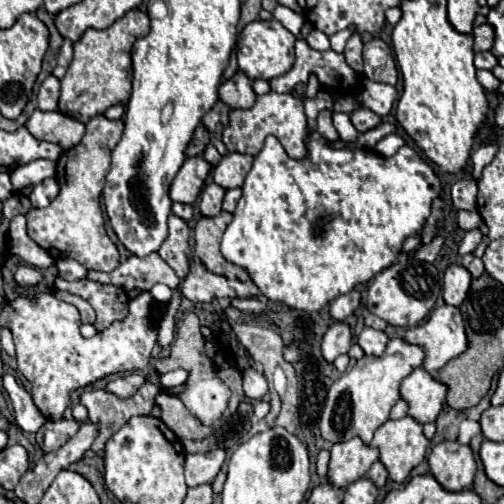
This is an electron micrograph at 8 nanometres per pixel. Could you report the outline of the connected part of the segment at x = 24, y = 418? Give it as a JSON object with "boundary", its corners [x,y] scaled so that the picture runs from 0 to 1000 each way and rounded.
{"boundary":[[[6,744],[6,768],[18,780],[22,796],[26,796],[26,812],[30,812],[30,839],[54,855],[54,859],[69,859],[93,831],[77,819],[77,812],[65,804],[62,784],[34,764],[26,744]]]}

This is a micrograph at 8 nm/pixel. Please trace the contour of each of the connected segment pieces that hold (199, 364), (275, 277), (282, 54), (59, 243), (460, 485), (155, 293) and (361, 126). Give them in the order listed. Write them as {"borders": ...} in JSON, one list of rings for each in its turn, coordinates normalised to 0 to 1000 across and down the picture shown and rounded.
{"borders":[[[[375,621],[375,625],[363,633],[363,641],[355,645],[355,657],[351,657],[351,673],[347,673],[347,681],[339,685],[335,704],[312,712],[308,732],[312,732],[312,740],[331,740],[331,736],[347,736],[347,732],[367,732],[367,736],[375,740],[367,772],[357,782],[339,784],[363,796],[363,804],[375,812],[375,819],[379,819],[383,827],[391,827],[403,843],[419,847],[427,835],[435,835],[435,827],[438,827],[442,815],[450,812],[458,776],[454,776],[454,768],[431,748],[431,728],[427,728],[427,720],[423,720],[423,716],[415,720],[415,708],[411,708],[411,700],[407,700],[407,669],[403,669],[399,657],[395,657],[395,633],[391,633],[387,621]]],[[[633,181],[621,196],[605,196],[605,228],[609,228],[609,240],[613,240],[613,312],[597,315],[597,319],[581,319],[577,312],[569,312],[565,296],[558,292],[558,284],[546,276],[546,272],[530,272],[526,276],[526,288],[518,296],[518,304],[506,312],[506,323],[478,371],[482,387],[470,403],[470,415],[462,423],[462,438],[450,446],[446,462],[442,462],[442,474],[438,474],[438,502],[442,510],[462,522],[462,526],[474,526],[478,534],[486,534],[498,550],[498,558],[514,569],[514,577],[538,593],[538,597],[554,597],[577,613],[597,613],[597,617],[633,617],[641,613],[653,597],[661,597],[665,589],[673,585],[685,585],[692,577],[700,577],[700,569],[708,562],[728,562],[740,546],[748,546],[752,538],[760,538],[764,530],[772,530],[788,506],[796,502],[796,490],[800,490],[800,478],[815,466],[827,466],[839,458],[839,446],[855,423],[855,403],[859,395],[871,387],[875,379],[875,363],[871,363],[871,351],[859,343],[859,335],[815,296],[815,292],[796,292],[780,312],[756,312],[752,304],[740,304],[740,300],[724,300],[724,296],[653,296],[649,288],[649,276],[641,276],[633,264],[629,264],[629,224],[637,216],[657,216],[661,212],[661,196],[649,181]]],[[[550,38],[538,42],[502,42],[494,46],[482,65],[478,65],[478,81],[470,89],[470,121],[474,121],[474,137],[498,157],[542,157],[554,149],[565,149],[577,133],[581,133],[581,93],[585,93],[585,69],[573,65]]],[[[204,228],[185,232],[173,244],[173,264],[157,288],[125,300],[113,319],[113,363],[121,371],[117,387],[89,415],[62,415],[54,431],[54,458],[62,474],[89,490],[89,498],[109,514],[141,510],[185,538],[224,538],[236,530],[236,498],[208,458],[208,438],[200,423],[200,379],[208,371],[208,351],[216,343],[220,296],[240,272],[244,240],[216,240]]],[[[879,875],[851,899],[851,927],[859,946],[891,974],[931,970],[946,935],[938,891],[911,875]]],[[[312,562],[312,565],[304,565],[304,569],[296,573],[296,581],[300,581],[300,589],[304,589],[312,601],[335,601],[335,597],[339,597],[339,573],[335,573],[331,565]]],[[[728,212],[704,216],[704,220],[696,224],[696,240],[700,240],[700,248],[704,248],[704,256],[708,256],[712,264],[724,264],[724,260],[756,248],[756,232],[744,228],[740,220],[732,220]]]]}

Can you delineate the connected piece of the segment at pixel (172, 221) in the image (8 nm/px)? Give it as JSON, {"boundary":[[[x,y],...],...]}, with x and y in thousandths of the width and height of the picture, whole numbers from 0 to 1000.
{"boundary":[[[351,427],[335,431],[335,466],[312,502],[343,530],[355,554],[363,554],[375,542],[375,526],[379,526],[375,450]]]}

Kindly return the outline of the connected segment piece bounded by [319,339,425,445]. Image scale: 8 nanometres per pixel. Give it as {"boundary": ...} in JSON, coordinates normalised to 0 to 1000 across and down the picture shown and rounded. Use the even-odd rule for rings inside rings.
{"boundary":[[[776,673],[764,700],[756,708],[724,704],[708,716],[708,724],[685,736],[653,772],[649,796],[637,819],[633,851],[637,867],[653,879],[692,875],[696,867],[716,867],[724,883],[736,879],[740,859],[772,831],[776,808],[792,796],[792,760],[835,724],[843,700],[827,692],[827,685],[804,685],[796,673]]]}

